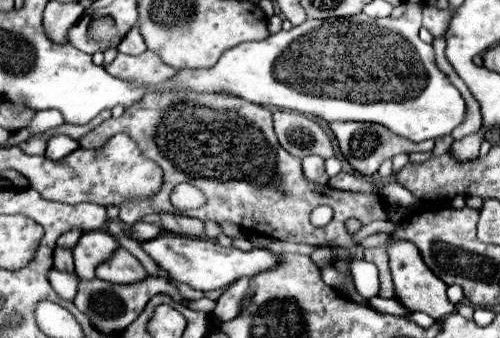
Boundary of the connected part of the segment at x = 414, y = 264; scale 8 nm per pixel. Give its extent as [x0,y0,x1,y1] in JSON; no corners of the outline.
[362,233,456,321]

